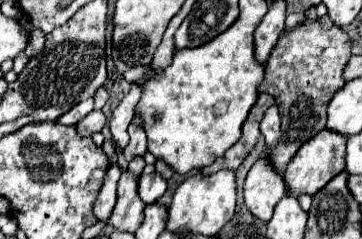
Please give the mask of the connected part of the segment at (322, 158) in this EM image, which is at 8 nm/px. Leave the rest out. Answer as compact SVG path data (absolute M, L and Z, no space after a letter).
M323 129L297 151L295 159L291 159L291 163L287 165L283 179L285 179L289 195L293 197L315 195L343 169L345 169L345 135L335 135L333 131Z

